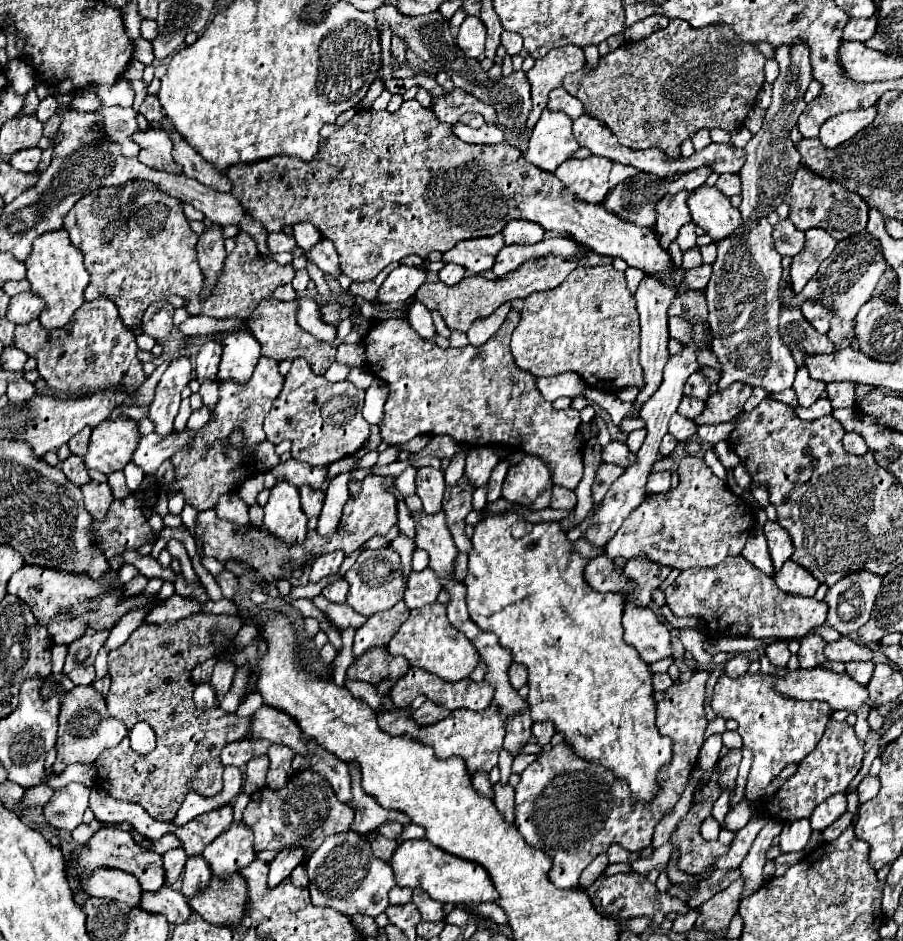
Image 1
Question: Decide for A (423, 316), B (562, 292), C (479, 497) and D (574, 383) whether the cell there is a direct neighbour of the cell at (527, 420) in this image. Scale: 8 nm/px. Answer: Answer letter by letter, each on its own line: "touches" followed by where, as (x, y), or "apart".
A: touches (419, 333)
B: touches (511, 351)
C: apart
D: touches (540, 392)

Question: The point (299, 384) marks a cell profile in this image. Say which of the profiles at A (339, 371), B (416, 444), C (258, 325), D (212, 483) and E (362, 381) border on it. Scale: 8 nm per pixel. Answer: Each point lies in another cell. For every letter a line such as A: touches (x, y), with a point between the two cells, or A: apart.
A: touches (333, 381)
B: apart
C: touches (309, 364)
D: touches (271, 409)
E: touches (355, 385)

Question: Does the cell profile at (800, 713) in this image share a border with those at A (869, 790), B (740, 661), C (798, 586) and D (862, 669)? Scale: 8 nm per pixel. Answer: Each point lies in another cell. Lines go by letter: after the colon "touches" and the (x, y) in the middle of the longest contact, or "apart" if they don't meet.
A: apart
B: touches (732, 676)
C: apart
D: apart

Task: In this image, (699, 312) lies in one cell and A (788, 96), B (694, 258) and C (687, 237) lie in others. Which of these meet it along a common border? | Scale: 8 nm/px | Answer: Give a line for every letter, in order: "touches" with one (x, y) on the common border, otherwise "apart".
A: touches (708, 316)
B: apart
C: apart

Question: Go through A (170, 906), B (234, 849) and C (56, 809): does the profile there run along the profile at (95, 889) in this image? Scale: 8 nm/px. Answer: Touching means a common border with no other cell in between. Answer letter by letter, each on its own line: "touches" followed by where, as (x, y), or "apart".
A: touches (140, 899)
B: apart
C: apart

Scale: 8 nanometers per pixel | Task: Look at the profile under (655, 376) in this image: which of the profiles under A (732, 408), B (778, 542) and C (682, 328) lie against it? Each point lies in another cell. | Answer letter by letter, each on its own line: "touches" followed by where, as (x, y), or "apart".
A: apart
B: apart
C: touches (668, 328)

